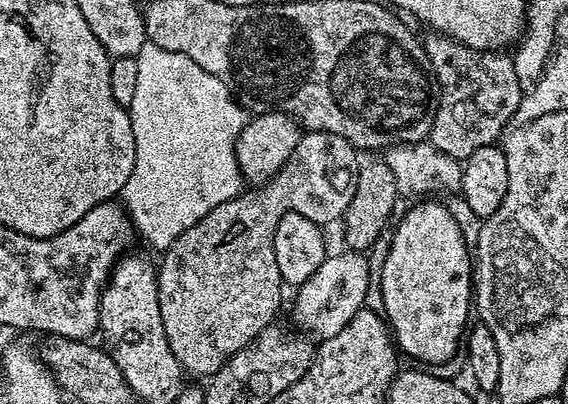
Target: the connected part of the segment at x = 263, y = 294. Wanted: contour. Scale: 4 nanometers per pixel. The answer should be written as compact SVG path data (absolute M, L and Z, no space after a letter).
M306 131L300 137L300 141L296 141L296 149L292 149L292 157L288 157L285 165L269 181L255 186L253 189L243 190L242 194L232 197L232 201L224 201L224 205L216 205L216 209L212 209L212 213L200 217L200 221L196 221L196 225L192 225L192 229L184 229L184 233L180 233L180 237L176 237L176 241L168 244L165 248L167 251L162 255L162 264L159 262L156 267L160 317L164 320L164 337L168 337L168 345L172 349L176 361L180 361L183 372L190 374L191 371L192 374L203 375L203 377L216 374L233 355L240 353L240 349L244 349L244 345L251 343L265 327L271 326L277 320L274 318L277 317L278 310L282 307L284 284L280 277L280 269L276 265L276 225L280 225L280 217L284 217L284 213L289 211L304 213L304 217L308 217L308 221L319 225L334 223L337 219L339 222L352 205L352 197L356 193L356 177L360 166L358 155L359 152L355 147L348 141L344 141L344 137L336 137L336 133Z

